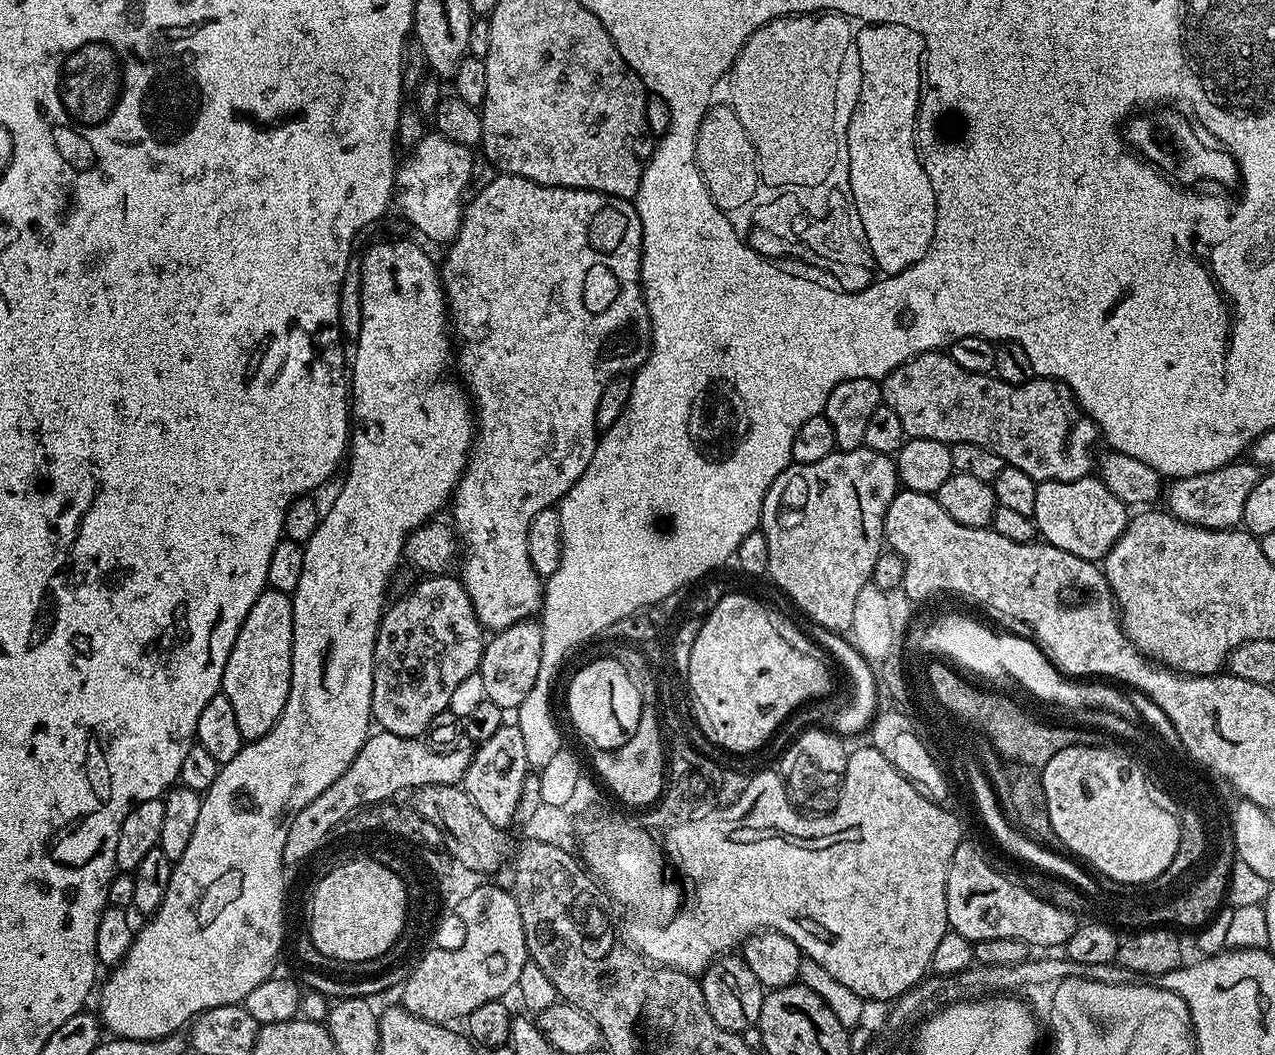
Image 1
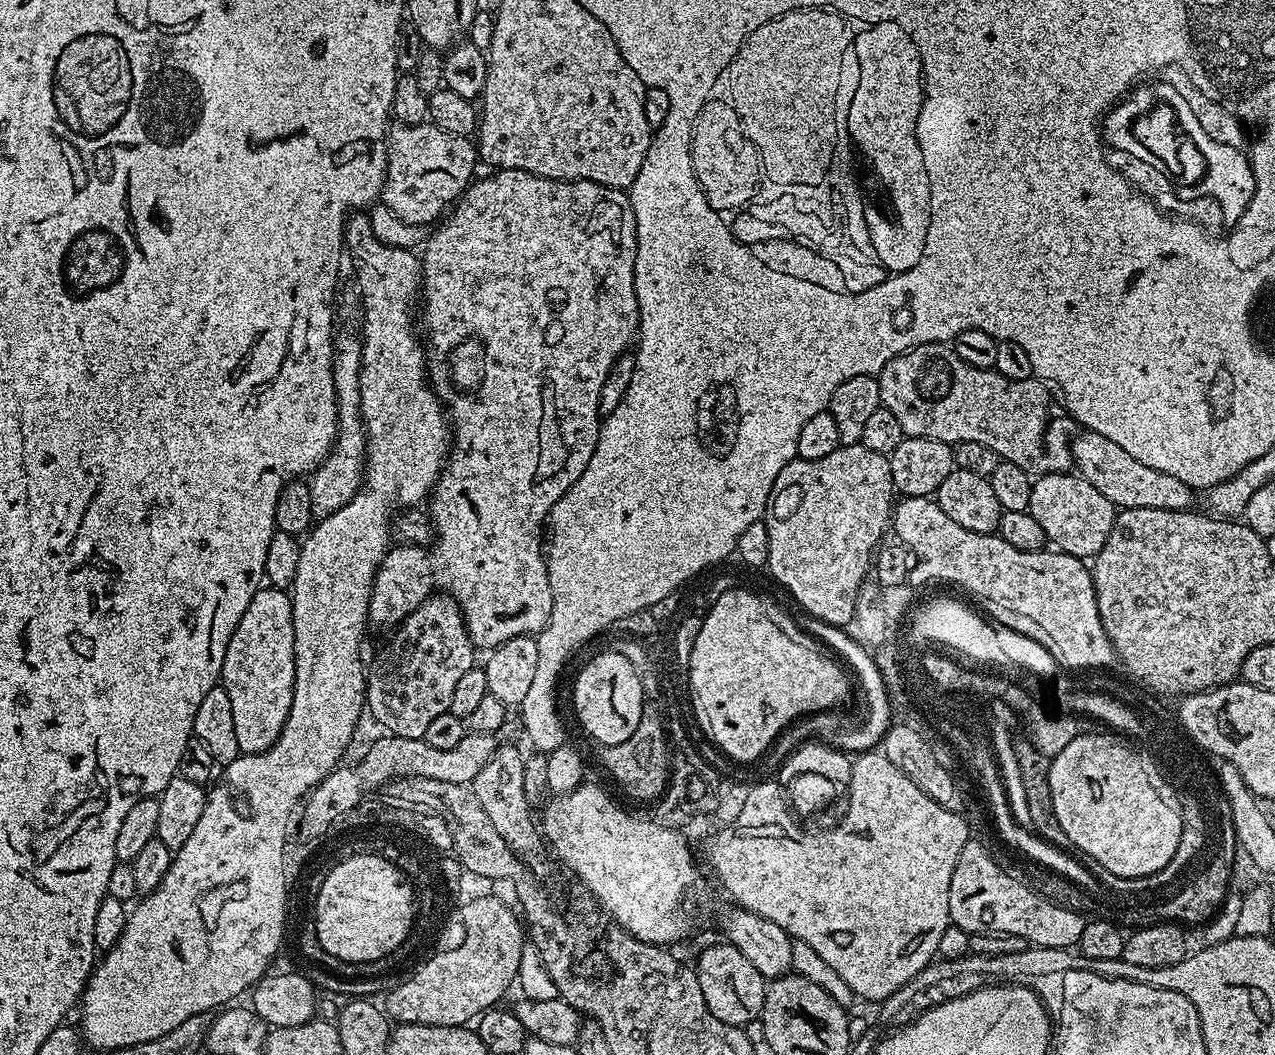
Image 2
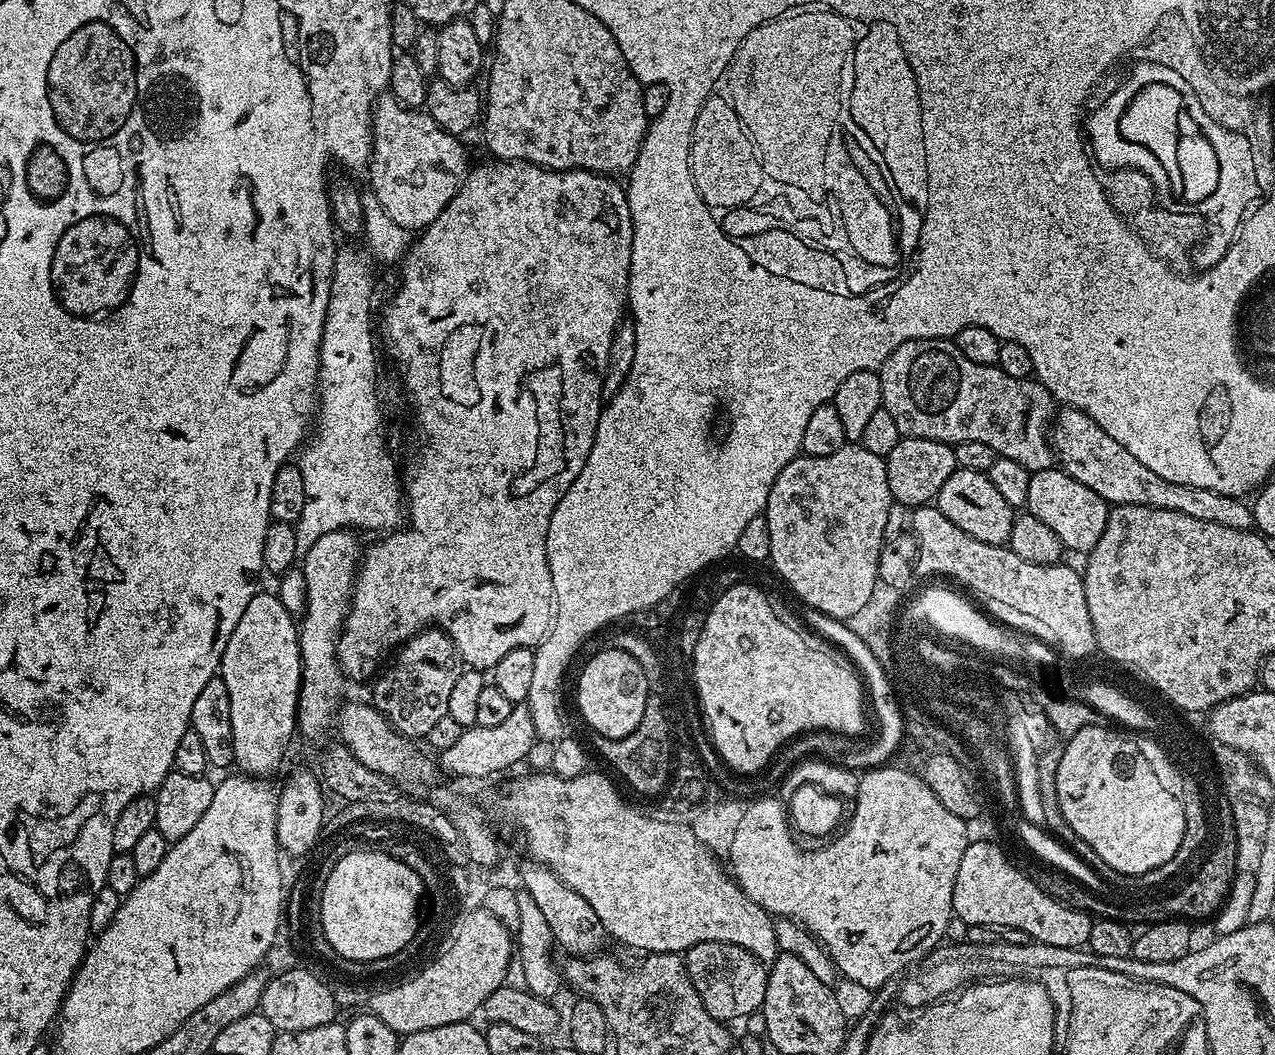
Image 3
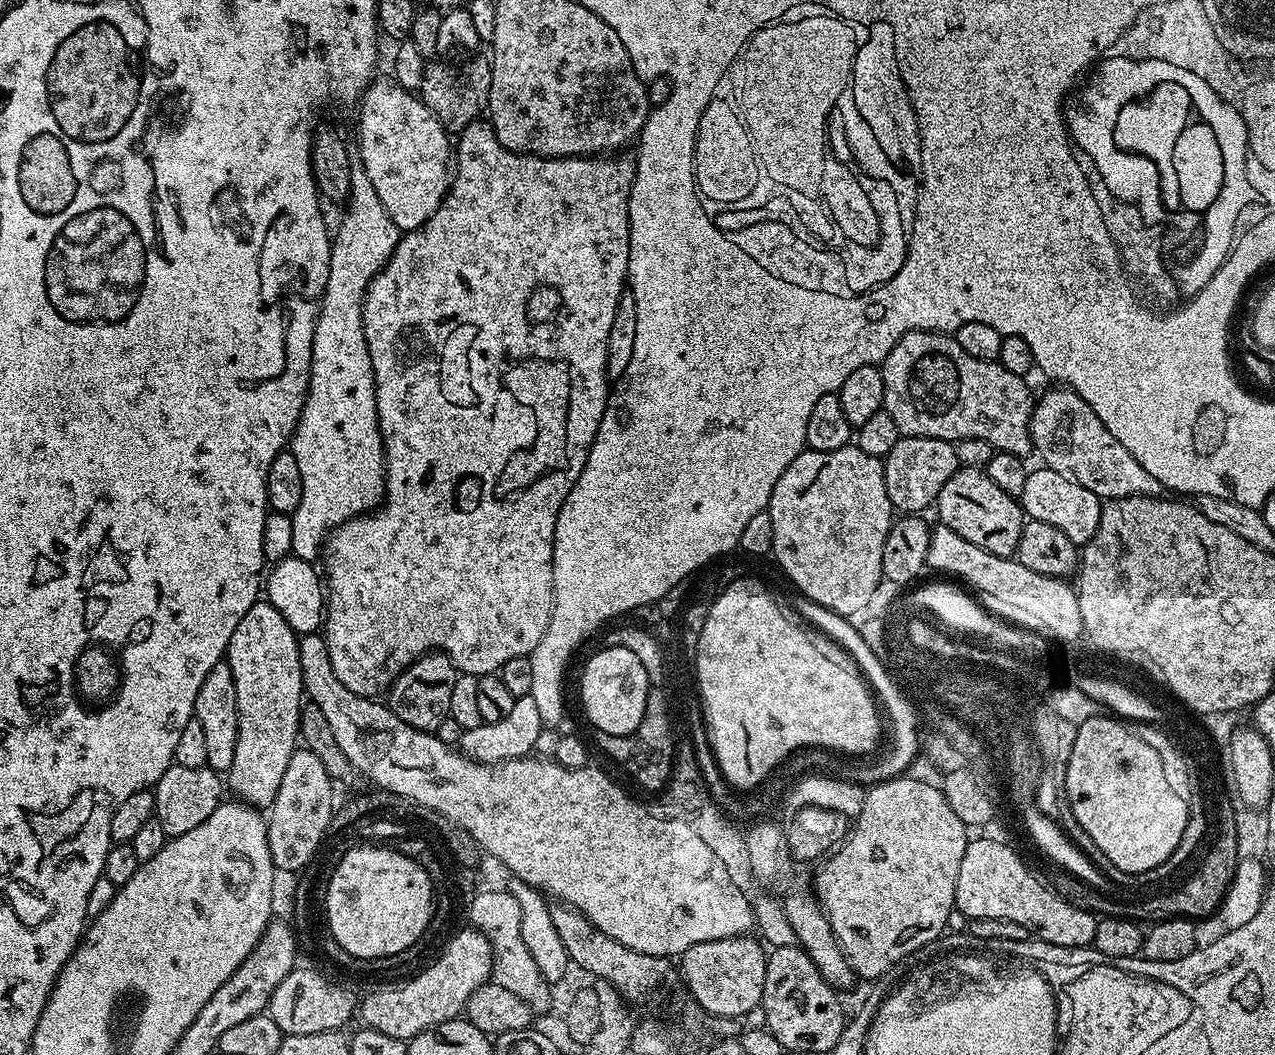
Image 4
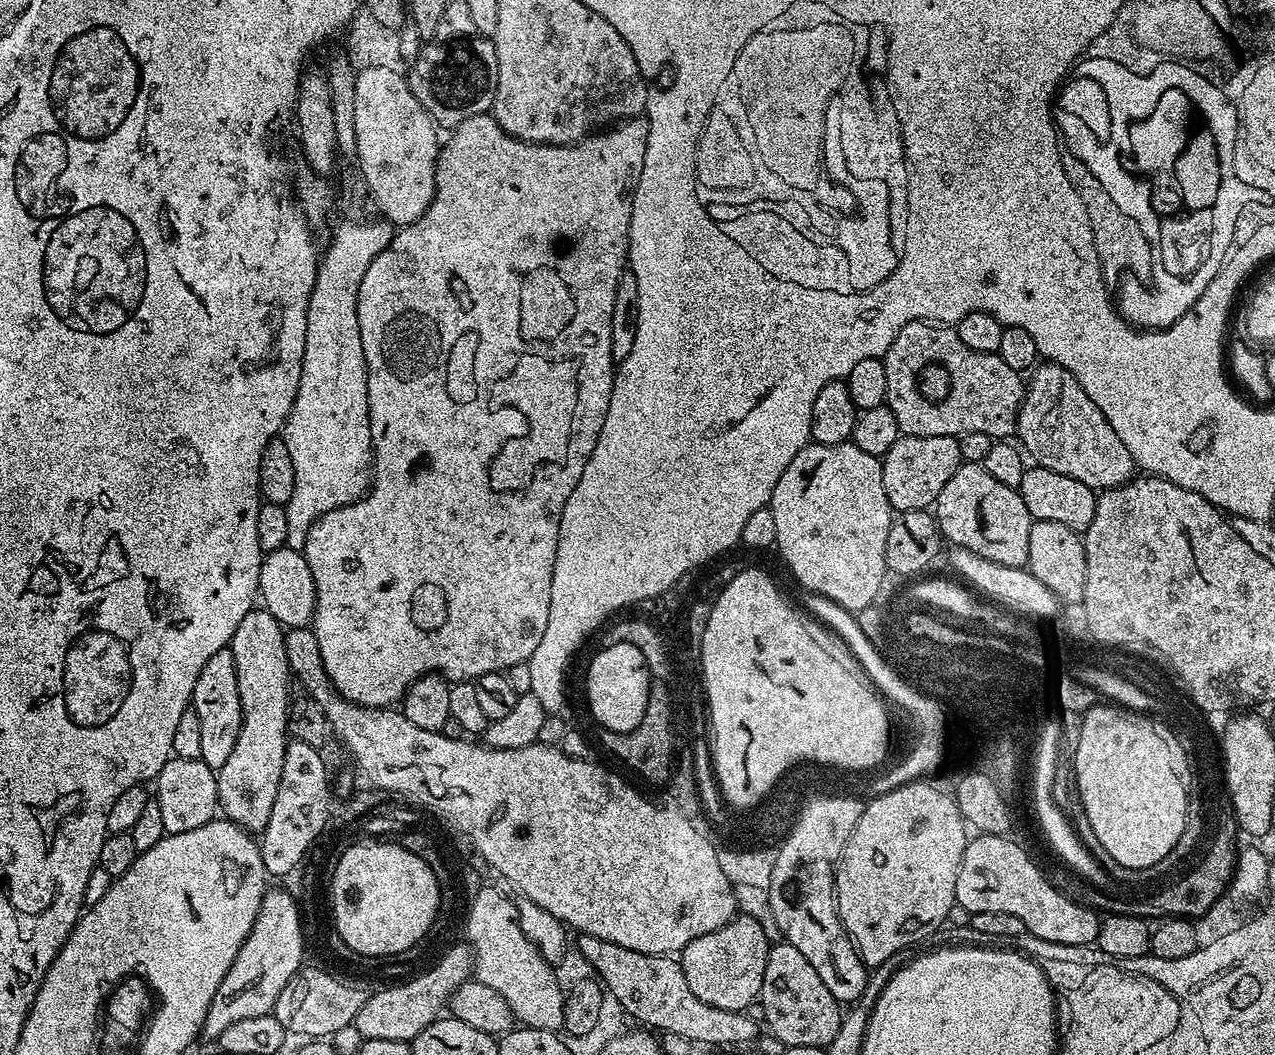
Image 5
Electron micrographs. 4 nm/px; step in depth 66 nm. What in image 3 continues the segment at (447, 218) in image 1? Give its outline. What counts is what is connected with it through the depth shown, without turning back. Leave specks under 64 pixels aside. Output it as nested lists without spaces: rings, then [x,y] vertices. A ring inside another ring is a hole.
[[[391,94],[381,95],[372,110],[372,184],[370,190],[387,207],[390,218],[398,226],[409,230],[423,230],[442,214],[442,210],[454,198],[462,186],[465,176],[470,171],[468,156],[460,145],[461,137],[451,132],[444,132],[438,122],[427,111],[404,108]]]

